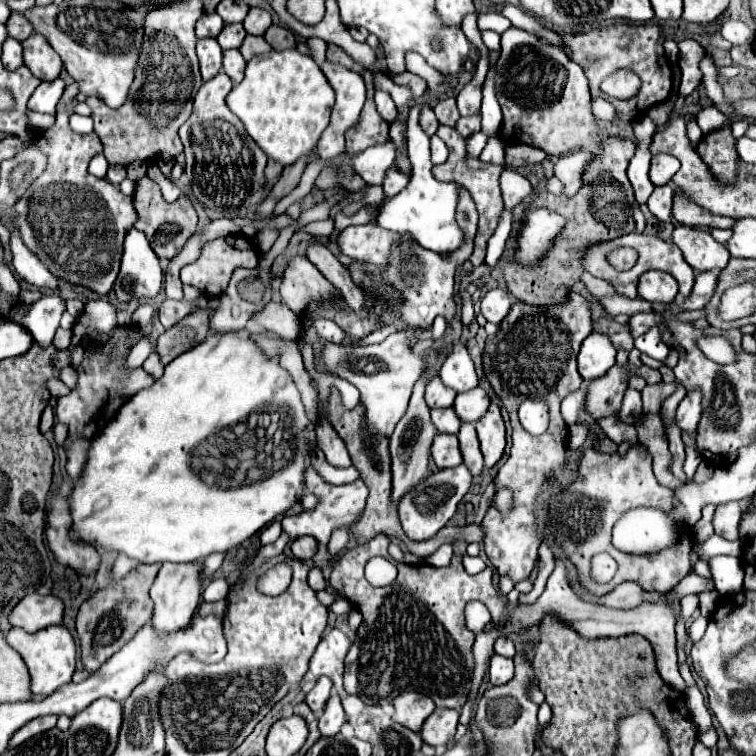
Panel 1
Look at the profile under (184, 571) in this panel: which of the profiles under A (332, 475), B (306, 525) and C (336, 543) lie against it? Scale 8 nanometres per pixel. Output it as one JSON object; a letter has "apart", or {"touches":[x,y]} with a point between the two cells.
{"A":"apart","B":"apart","C":"apart"}

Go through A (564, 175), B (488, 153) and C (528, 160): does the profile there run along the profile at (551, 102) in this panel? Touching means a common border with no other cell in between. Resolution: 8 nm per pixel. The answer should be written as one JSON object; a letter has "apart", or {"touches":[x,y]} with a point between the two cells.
{"A":{"touches":[576,148]},"B":{"touches":[501,141]},"C":{"touches":[530,145]}}

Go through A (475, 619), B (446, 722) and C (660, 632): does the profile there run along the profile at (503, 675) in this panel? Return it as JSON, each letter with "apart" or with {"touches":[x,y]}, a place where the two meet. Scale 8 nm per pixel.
{"A":"apart","B":"apart","C":{"touches":[489,660]}}

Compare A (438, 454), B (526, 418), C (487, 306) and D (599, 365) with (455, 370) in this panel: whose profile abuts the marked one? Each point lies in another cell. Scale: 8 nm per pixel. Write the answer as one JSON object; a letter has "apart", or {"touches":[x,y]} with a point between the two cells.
{"A":"apart","B":"apart","C":"apart","D":"apart"}

